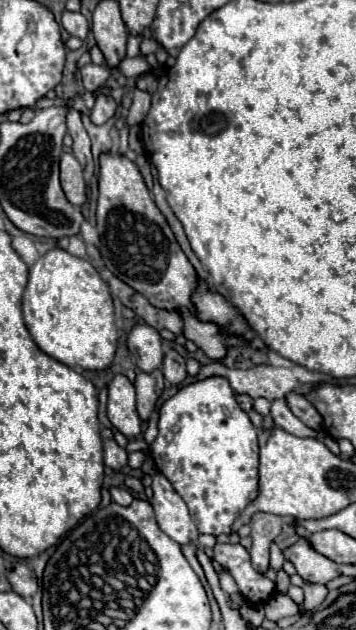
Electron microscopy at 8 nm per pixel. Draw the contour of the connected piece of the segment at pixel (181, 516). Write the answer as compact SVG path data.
M163 475L153 477L153 509L161 531L167 533L173 541L179 545L197 541L197 527L189 517L185 501Z

